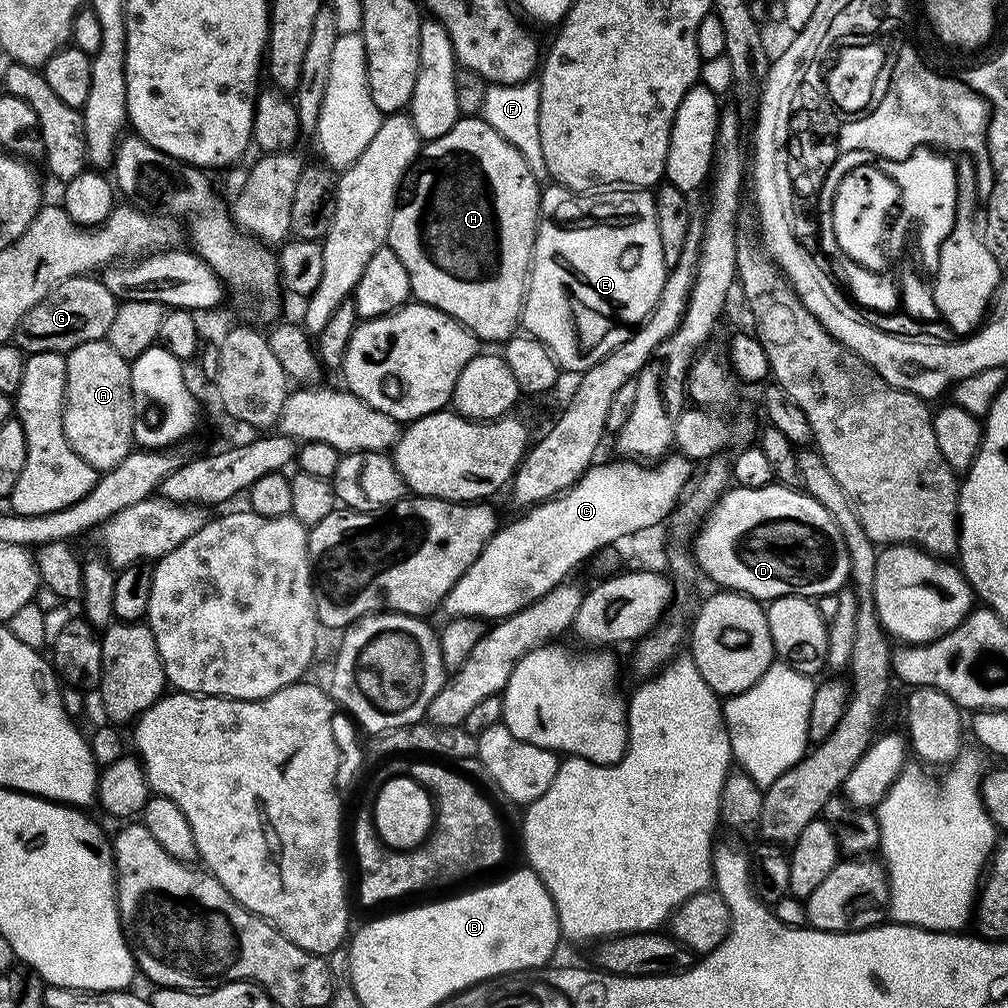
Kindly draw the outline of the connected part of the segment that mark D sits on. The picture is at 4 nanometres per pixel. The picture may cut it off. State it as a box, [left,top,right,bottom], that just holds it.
[690,482,851,602]

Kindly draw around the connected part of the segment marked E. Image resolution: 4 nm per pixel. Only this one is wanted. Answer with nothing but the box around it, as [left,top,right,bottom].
[522,186,670,374]

